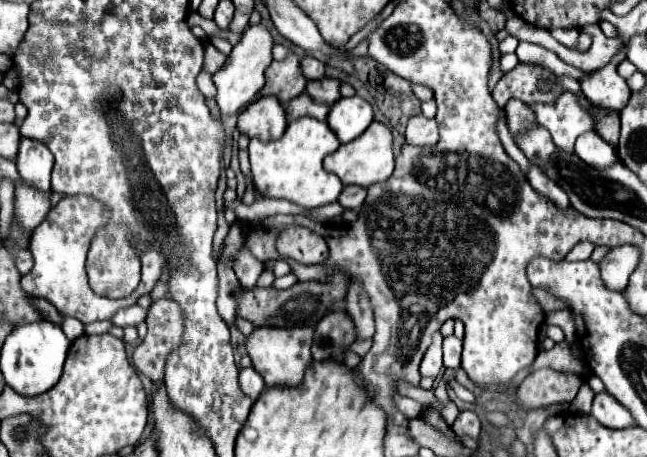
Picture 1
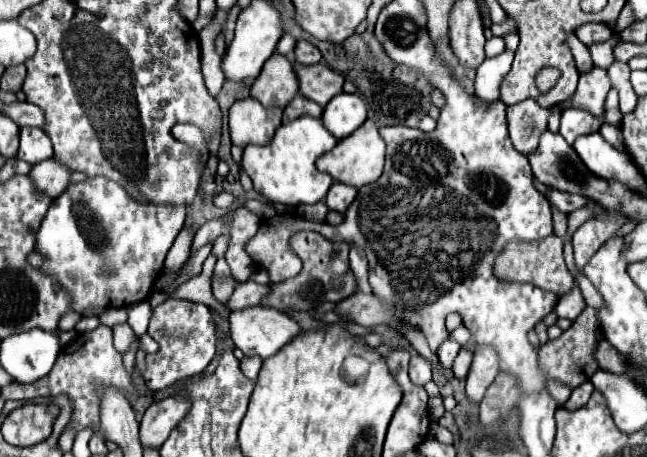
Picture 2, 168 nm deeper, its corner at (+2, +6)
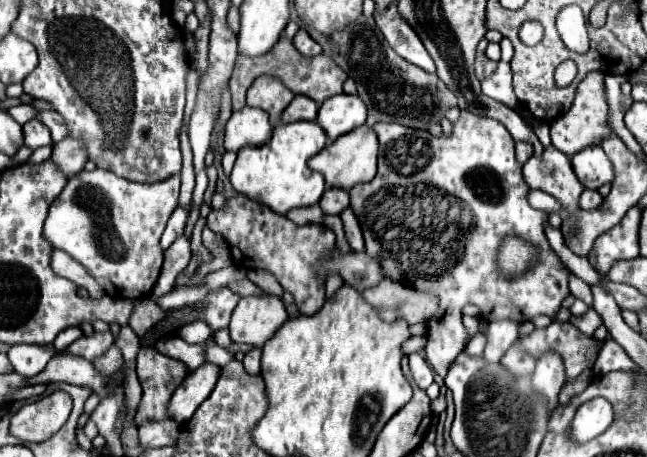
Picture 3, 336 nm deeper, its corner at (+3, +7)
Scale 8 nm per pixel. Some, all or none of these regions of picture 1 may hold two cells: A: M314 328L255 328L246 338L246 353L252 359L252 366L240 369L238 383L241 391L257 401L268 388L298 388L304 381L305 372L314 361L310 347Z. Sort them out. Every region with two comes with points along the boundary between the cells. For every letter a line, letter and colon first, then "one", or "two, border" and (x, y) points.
A: two, border (252, 365), (252, 368), (262, 378), (267, 388)

